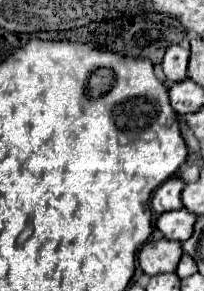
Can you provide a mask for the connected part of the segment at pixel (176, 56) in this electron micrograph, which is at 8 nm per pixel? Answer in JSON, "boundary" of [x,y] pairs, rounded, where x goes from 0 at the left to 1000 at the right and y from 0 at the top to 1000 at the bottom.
{"boundary":[[[824,158],[804,206],[794,206],[794,234],[824,275],[843,282],[882,282],[922,261],[922,172],[902,172],[892,158]]]}

